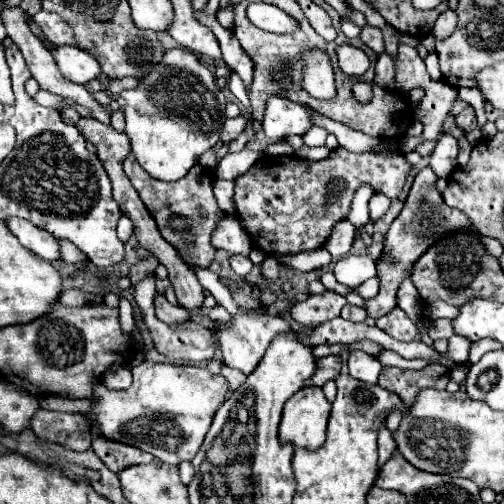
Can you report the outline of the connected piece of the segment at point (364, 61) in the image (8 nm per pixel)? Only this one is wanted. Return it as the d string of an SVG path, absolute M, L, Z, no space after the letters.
M340 44L336 48L336 54L340 70L346 74L364 74L368 70L368 56L360 48L352 44Z

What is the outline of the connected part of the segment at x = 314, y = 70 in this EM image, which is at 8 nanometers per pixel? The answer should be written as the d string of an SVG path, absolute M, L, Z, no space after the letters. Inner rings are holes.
M312 50L302 60L306 62L304 76L302 76L302 86L306 88L306 92L320 100L330 100L332 96L336 96L330 58L320 50Z

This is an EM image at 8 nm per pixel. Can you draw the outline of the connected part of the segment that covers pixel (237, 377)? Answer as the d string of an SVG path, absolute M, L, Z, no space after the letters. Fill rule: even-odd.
M222 368L222 372L220 372L226 380L228 380L228 384L230 384L230 388L232 390L236 390L236 388L240 388L242 384L244 384L244 380L246 380L246 376L242 374L242 372L236 372L236 370L232 370L232 368Z

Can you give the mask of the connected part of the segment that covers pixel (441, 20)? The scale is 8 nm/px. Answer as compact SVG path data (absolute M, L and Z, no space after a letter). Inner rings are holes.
M454 10L442 12L442 14L438 16L436 24L434 24L434 36L436 36L438 40L450 36L450 34L454 32L454 28L456 28L456 20L458 20L458 16L456 16Z

